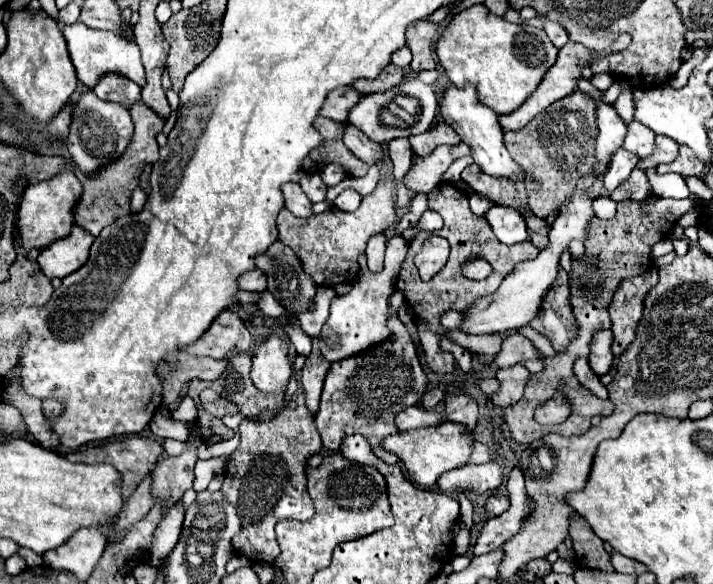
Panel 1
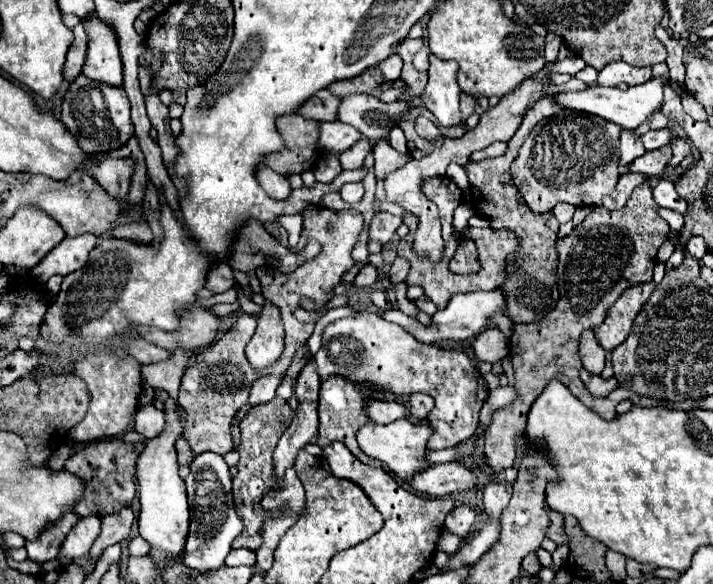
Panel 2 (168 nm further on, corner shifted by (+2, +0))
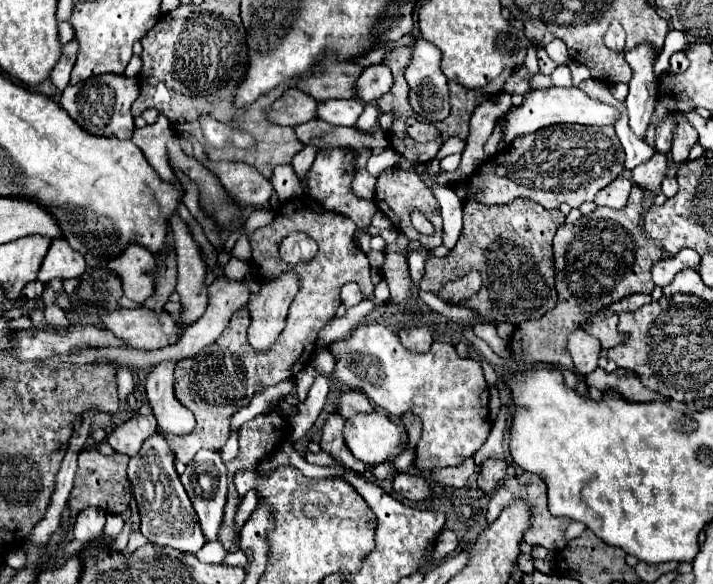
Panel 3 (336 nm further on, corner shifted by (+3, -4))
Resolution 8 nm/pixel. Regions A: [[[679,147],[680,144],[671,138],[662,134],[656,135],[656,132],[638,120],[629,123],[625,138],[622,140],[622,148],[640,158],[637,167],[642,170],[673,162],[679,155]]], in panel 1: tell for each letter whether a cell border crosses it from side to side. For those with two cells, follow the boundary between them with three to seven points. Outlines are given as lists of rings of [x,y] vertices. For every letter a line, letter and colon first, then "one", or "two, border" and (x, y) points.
A: two, border (656, 135), (651, 153), (647, 157), (640, 159)

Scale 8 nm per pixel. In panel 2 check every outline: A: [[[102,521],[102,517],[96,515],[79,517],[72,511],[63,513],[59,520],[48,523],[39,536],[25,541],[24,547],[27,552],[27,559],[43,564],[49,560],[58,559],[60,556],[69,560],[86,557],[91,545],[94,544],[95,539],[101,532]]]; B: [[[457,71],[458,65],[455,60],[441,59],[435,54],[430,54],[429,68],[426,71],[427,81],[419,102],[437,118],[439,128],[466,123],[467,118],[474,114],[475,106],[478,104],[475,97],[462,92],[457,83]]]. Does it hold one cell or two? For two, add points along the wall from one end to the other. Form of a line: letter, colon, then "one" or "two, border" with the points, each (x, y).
A: two, border (80, 517), (61, 542), (59, 548), (60, 555)
B: two, border (462, 92), (459, 95), (459, 110), (461, 112), (459, 121), (461, 123)

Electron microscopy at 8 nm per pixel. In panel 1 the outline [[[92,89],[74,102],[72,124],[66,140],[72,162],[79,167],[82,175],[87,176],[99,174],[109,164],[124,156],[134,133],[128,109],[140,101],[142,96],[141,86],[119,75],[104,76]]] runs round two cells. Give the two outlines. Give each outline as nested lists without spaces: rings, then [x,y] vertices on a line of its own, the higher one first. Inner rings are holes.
[[[119,75],[104,76],[92,89],[101,100],[121,104],[127,109],[140,101],[142,96],[141,86]]]
[[[93,91],[85,92],[74,103],[72,124],[66,140],[67,148],[72,162],[79,167],[82,175],[94,176],[124,156],[133,137],[133,121],[127,108],[101,100]]]

